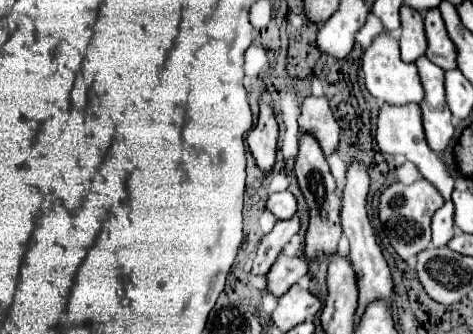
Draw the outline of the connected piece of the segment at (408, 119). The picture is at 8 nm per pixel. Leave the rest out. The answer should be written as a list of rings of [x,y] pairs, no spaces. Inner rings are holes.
[[[384,103],[380,107],[378,113],[378,129],[376,129],[376,141],[380,151],[390,153],[390,155],[404,155],[408,161],[412,161],[424,179],[428,179],[440,193],[444,199],[450,199],[452,187],[454,187],[454,179],[448,175],[446,165],[442,163],[442,159],[438,159],[438,155],[434,155],[434,151],[430,151],[426,139],[424,139],[424,129],[422,129],[422,113],[420,107],[416,103],[404,103],[402,107],[390,107],[388,103]]]

